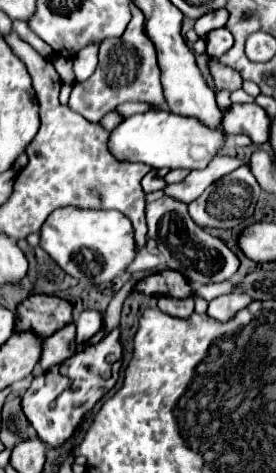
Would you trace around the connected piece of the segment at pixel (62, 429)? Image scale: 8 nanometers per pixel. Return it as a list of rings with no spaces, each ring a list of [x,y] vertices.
[[[114,328],[102,342],[76,352],[62,364],[52,366],[46,374],[32,380],[32,386],[22,396],[22,410],[42,442],[60,446],[76,432],[84,414],[90,412],[96,402],[116,386],[122,368],[122,356],[124,348],[120,344],[120,328]]]

